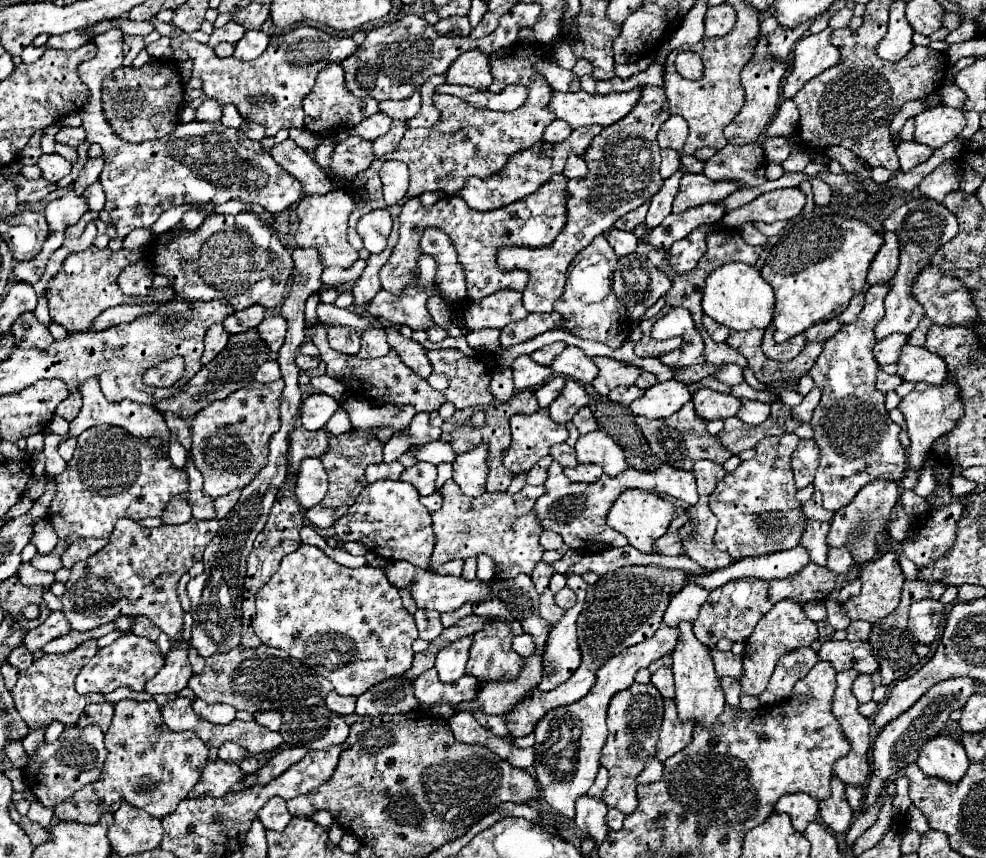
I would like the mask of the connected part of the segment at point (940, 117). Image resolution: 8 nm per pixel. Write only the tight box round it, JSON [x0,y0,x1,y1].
[914,104,964,148]

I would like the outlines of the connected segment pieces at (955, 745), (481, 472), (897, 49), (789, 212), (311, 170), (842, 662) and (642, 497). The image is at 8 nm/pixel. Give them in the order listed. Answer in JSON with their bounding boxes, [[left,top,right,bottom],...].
[[916,734,970,782],[454,446,488,498],[876,2,914,62],[724,188,806,228],[270,138,334,196],[818,640,878,674],[608,490,674,554]]

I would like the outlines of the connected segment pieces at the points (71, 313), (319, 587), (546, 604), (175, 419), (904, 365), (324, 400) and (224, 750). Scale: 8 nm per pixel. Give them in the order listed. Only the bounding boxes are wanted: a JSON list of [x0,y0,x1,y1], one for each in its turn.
[[48,246,175,332],[252,546,418,696],[540,588,564,624],[164,412,190,450],[896,344,946,384],[300,394,338,430],[218,742,248,762]]

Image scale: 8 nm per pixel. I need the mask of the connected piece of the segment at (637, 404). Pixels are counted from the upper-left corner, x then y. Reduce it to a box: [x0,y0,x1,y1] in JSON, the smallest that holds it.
[630,380,690,418]

